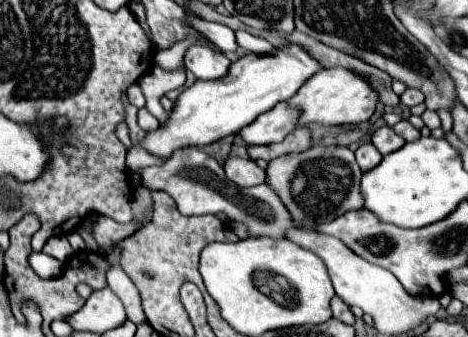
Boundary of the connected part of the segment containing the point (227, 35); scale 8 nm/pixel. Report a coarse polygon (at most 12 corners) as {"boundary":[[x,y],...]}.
{"boundary":[[198,17],[188,23],[214,45],[234,53],[236,35],[230,27]]}

